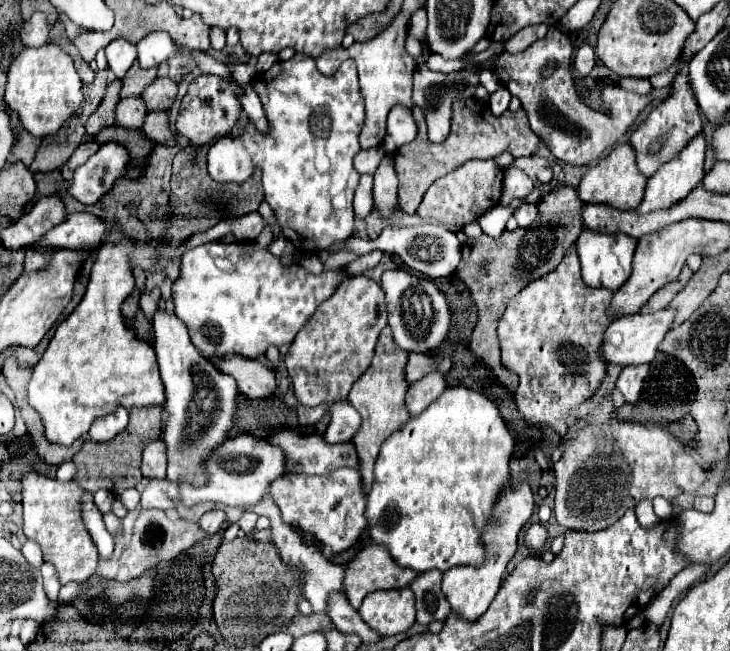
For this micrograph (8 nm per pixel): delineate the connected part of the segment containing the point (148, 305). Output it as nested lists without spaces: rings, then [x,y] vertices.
[[[160,289],[154,291],[144,291],[142,299],[140,299],[140,309],[144,311],[144,315],[148,317],[148,321],[154,319],[156,309],[160,307]]]

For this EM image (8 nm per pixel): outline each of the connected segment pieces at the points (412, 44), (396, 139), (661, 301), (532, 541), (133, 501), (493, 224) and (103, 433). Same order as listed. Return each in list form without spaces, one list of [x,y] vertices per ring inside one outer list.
[[[408,35],[408,41],[406,41],[406,51],[412,55],[412,59],[416,61],[416,65],[422,65],[422,63],[424,63],[424,55],[422,55],[422,43],[420,43],[416,37]]]
[[[394,107],[388,113],[388,127],[386,127],[386,137],[384,137],[384,149],[388,153],[396,153],[402,145],[410,143],[416,137],[416,123],[410,113],[410,109],[404,107]]]
[[[684,265],[684,269],[680,271],[680,277],[678,277],[676,281],[668,283],[668,285],[664,285],[662,289],[658,289],[658,291],[648,299],[648,303],[640,309],[640,313],[656,313],[656,311],[664,309],[664,307],[680,293],[680,289],[688,283],[690,277],[692,277],[692,271]]]
[[[534,523],[528,527],[528,531],[524,535],[526,549],[530,549],[532,553],[540,553],[540,549],[544,547],[546,541],[548,541],[548,529],[542,523]]]
[[[128,489],[128,491],[124,491],[120,497],[122,497],[122,505],[124,505],[128,511],[134,511],[134,509],[138,507],[138,503],[140,503],[140,493],[138,493],[136,489]]]
[[[514,201],[510,207],[494,205],[492,209],[488,209],[488,211],[478,219],[482,231],[484,231],[486,235],[490,235],[490,237],[498,237],[498,235],[506,229],[508,217],[514,213],[514,209],[516,209],[520,203],[522,203],[522,201]]]
[[[118,407],[114,413],[102,417],[100,421],[94,421],[90,427],[90,439],[96,443],[112,441],[118,433],[122,433],[128,425],[128,409]]]

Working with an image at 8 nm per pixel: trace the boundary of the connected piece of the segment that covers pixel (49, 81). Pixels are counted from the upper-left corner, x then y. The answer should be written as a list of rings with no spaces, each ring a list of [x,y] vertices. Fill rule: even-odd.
[[[56,43],[42,47],[24,47],[10,63],[6,81],[6,105],[20,115],[22,125],[36,137],[54,135],[64,121],[80,107],[82,81],[74,69],[72,57]]]

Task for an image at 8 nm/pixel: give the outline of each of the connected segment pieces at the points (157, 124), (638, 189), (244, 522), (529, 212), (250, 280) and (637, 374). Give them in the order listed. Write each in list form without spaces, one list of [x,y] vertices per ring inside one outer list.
[[[166,111],[148,113],[140,131],[144,133],[146,139],[150,139],[158,145],[168,143],[172,139],[172,133],[170,133],[170,127],[168,127],[168,113]]]
[[[622,143],[614,147],[610,155],[600,159],[592,169],[588,169],[578,185],[578,193],[584,203],[608,203],[616,209],[636,209],[644,197],[646,181],[648,177],[638,169],[634,147],[630,143]]]
[[[244,511],[242,513],[242,517],[238,519],[238,525],[244,533],[254,533],[254,529],[256,529],[256,521],[258,521],[258,515],[254,513],[254,511]]]
[[[522,203],[518,209],[516,209],[516,213],[514,213],[514,217],[516,217],[516,221],[518,221],[518,225],[520,227],[528,227],[534,219],[536,219],[536,207],[534,205],[530,205],[530,203]]]
[[[210,241],[198,245],[182,255],[180,277],[172,283],[172,301],[176,317],[188,327],[190,339],[206,359],[224,359],[230,355],[242,355],[246,359],[258,359],[266,355],[270,345],[282,347],[290,345],[308,321],[314,309],[332,295],[336,285],[346,273],[330,271],[322,275],[310,275],[302,265],[282,265],[280,257],[272,255],[268,249],[256,247],[252,241]]]
[[[628,365],[622,369],[622,373],[616,381],[616,387],[624,395],[626,403],[634,403],[640,397],[640,389],[642,389],[642,383],[644,383],[648,371],[650,371],[648,365]]]

